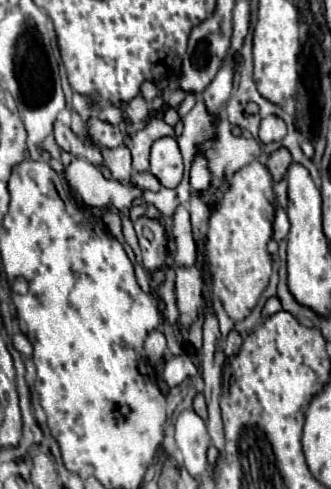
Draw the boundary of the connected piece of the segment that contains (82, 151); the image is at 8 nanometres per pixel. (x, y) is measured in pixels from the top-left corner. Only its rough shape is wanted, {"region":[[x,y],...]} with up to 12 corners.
{"region":[[55,123],[55,141],[73,157],[101,165],[95,147],[81,141],[69,127]]}

